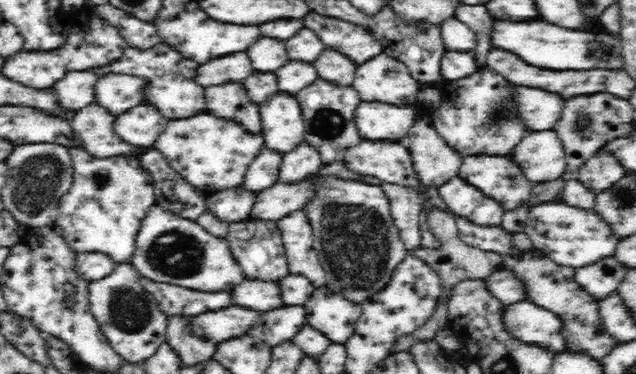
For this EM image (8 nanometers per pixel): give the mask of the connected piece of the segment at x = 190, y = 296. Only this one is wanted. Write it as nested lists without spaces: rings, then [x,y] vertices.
[[[146,280],[145,289],[153,294],[160,308],[170,317],[175,313],[185,313],[196,317],[205,312],[214,312],[234,304],[233,291],[204,292],[186,288],[178,284],[166,284]]]

